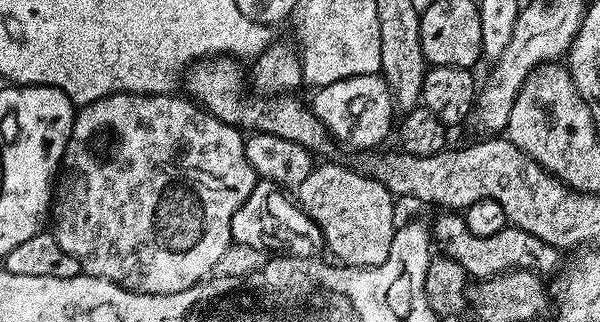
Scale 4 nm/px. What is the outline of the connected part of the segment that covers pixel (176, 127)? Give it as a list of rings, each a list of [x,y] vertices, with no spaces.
[[[116,92],[113,96],[104,96],[95,102],[84,105],[74,115],[73,126],[83,128],[81,134],[73,128],[71,138],[85,138],[91,130],[95,130],[97,120],[91,120],[93,114],[99,116],[99,122],[107,124],[117,124],[115,128],[119,130],[119,152],[105,152],[105,148],[89,144],[87,148],[73,148],[65,150],[65,160],[78,160],[82,168],[60,169],[55,181],[53,190],[53,203],[51,205],[51,231],[53,237],[81,264],[81,271],[86,276],[101,276],[105,280],[113,280],[119,286],[123,286],[129,292],[142,292],[143,294],[171,294],[175,292],[185,292],[191,286],[202,283],[206,278],[214,275],[217,264],[223,258],[223,254],[231,246],[233,235],[231,234],[231,218],[239,206],[251,194],[253,187],[257,185],[259,179],[257,171],[247,162],[245,153],[245,136],[233,125],[215,118],[204,108],[198,106],[192,99],[184,95],[166,94],[164,96],[137,96],[134,92]]]

